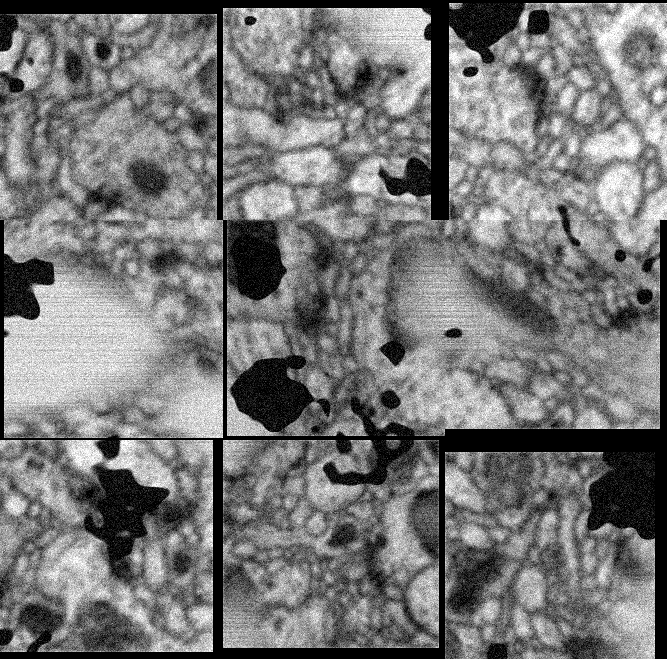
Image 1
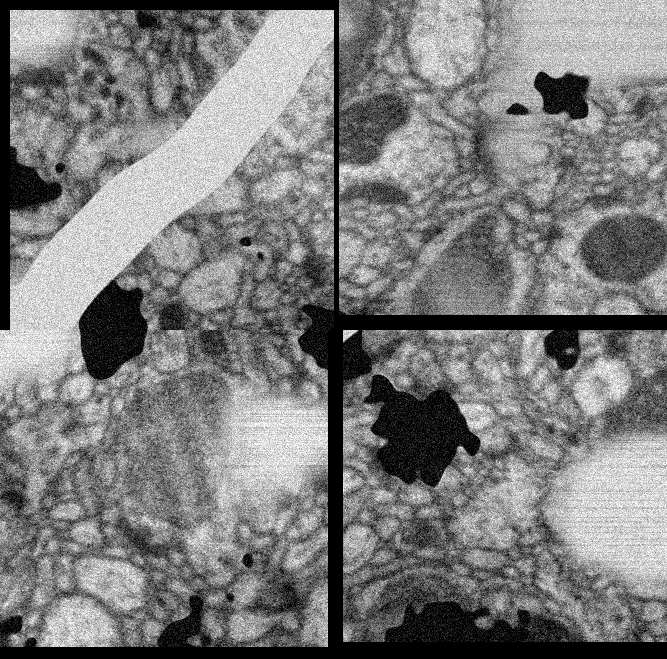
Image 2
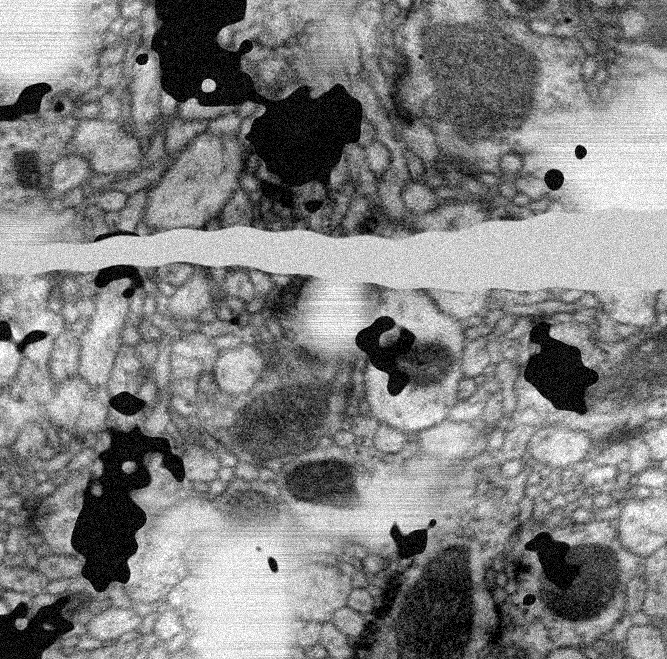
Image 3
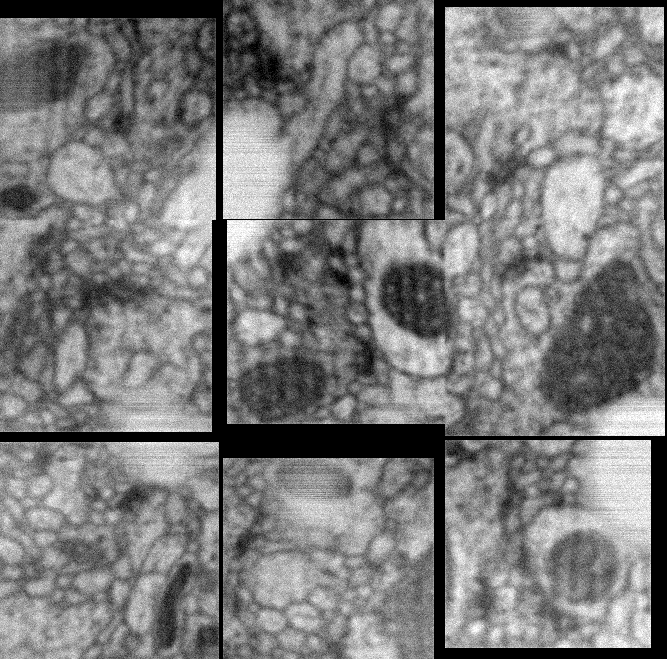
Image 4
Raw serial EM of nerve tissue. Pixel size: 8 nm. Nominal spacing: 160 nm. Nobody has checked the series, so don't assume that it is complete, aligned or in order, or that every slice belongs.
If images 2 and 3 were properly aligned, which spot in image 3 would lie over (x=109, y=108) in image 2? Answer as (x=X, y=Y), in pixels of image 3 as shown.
(x=124, y=110)

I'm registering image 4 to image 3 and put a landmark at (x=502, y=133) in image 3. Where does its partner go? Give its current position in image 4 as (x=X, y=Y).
(x=487, y=169)

